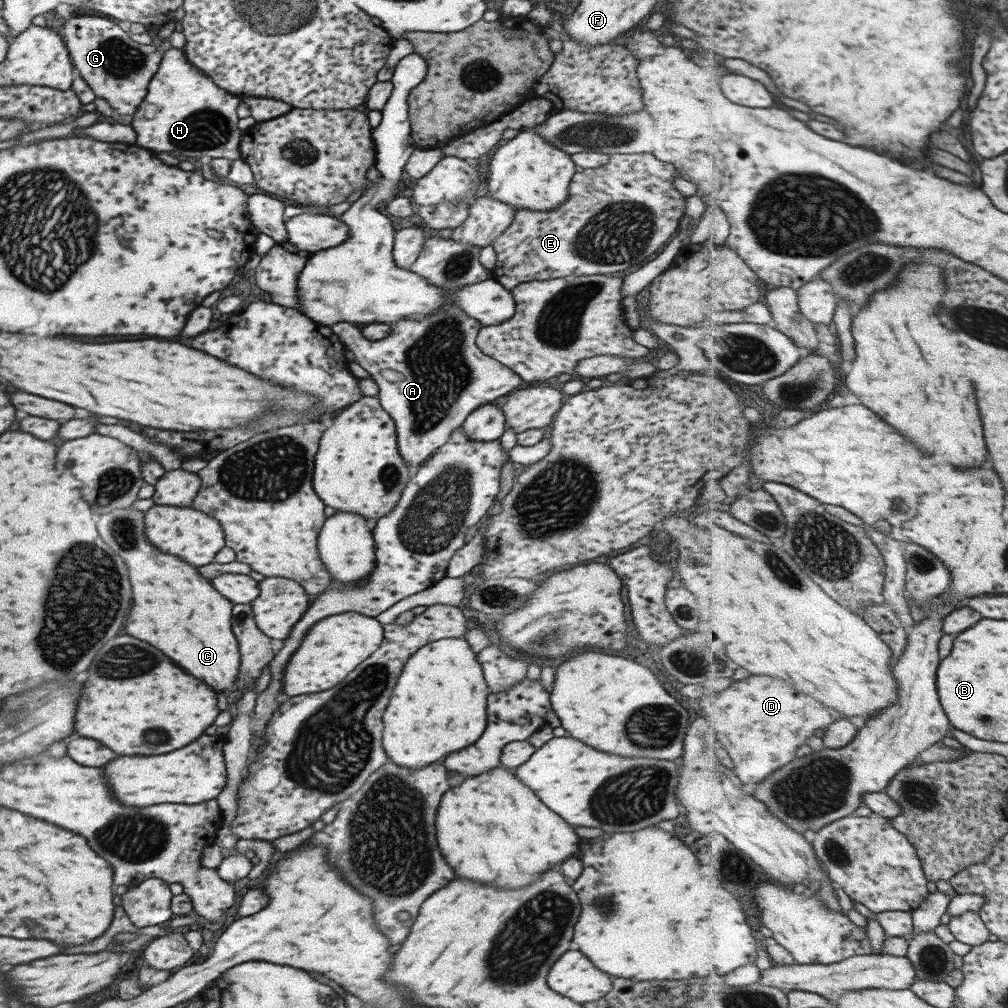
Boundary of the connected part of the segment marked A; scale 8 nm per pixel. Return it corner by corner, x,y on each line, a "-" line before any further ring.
443,303
421,320
398,320
390,325
388,336
374,341
363,338
351,324
339,324
339,328
333,328
332,332
343,342
344,348
354,354
354,362
377,383
379,404
395,422
399,455
407,460
405,463
414,472
417,466
447,442
449,434
462,425
467,414
471,414
477,406
520,388
524,380
477,348
475,338
481,329
479,322
471,319
455,303

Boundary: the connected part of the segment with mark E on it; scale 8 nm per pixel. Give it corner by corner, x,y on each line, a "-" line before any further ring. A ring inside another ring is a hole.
650,152
609,155
609,160
603,166
575,172
569,182
567,199
557,209
547,212
533,212
524,209
514,211
511,225
499,237
495,238
493,244
491,244
493,251
495,251
495,267
489,271
491,278
495,279
503,288
509,291
511,288
515,288
517,284
531,282
531,280
549,280
569,275
589,276
611,274
611,272
621,273
621,270
628,269
633,264
639,264
639,262
647,260
653,252
657,252
665,242
669,241
669,238
677,232
684,220
684,197
682,193
673,188
675,184
674,176
675,168
669,163
657,160

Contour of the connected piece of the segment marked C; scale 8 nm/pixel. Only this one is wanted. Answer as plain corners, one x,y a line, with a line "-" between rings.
130,505
127,508
115,508
111,512
101,514
97,522
97,532
101,540
119,558
123,558
129,568
133,604
131,604
131,610
125,622
125,634
159,648
177,666
181,666
193,678
205,682
211,690
229,692
234,688
233,684
236,684
237,672
239,672
239,648
237,648
237,640
231,634
231,626
229,626
231,602
219,596
219,592
215,592
211,584
205,578
201,578
193,566
183,564
183,560
179,560
173,554
171,556
161,554
159,550
151,548
151,544
147,544
145,534
143,534
143,513

